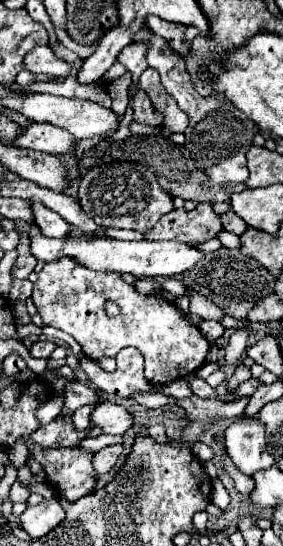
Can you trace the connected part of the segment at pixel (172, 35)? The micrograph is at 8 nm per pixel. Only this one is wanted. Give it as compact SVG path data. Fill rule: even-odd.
M148 16L148 18L146 18L146 24L148 24L148 28L150 28L154 34L166 38L166 40L170 42L170 46L172 46L178 54L182 54L182 56L186 56L186 54L190 52L190 44L192 44L194 36L198 34L198 30L194 30L194 26L184 26L184 24L166 22L166 20L158 18L158 16Z

